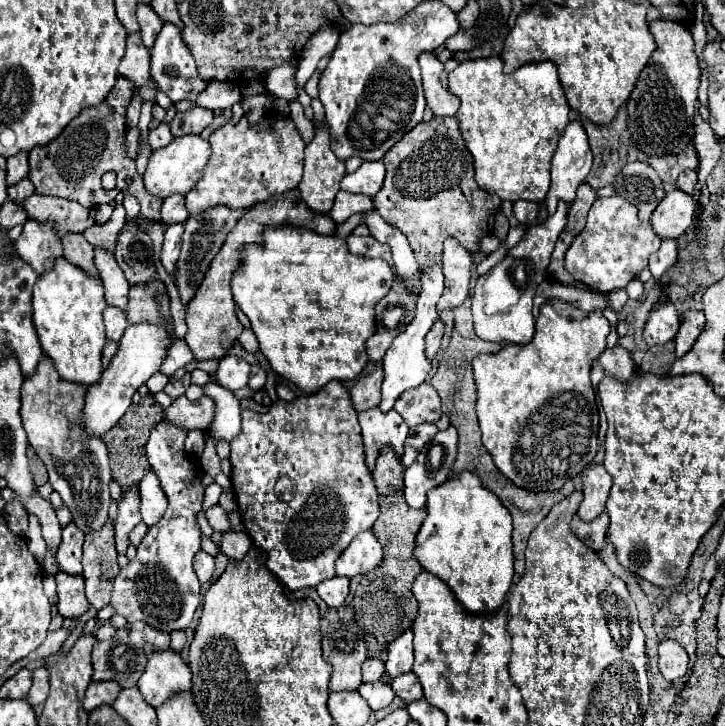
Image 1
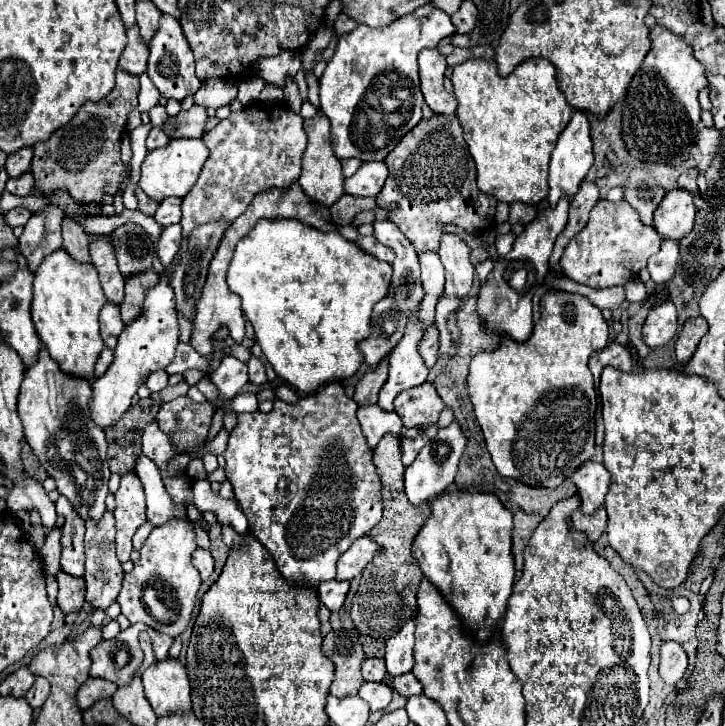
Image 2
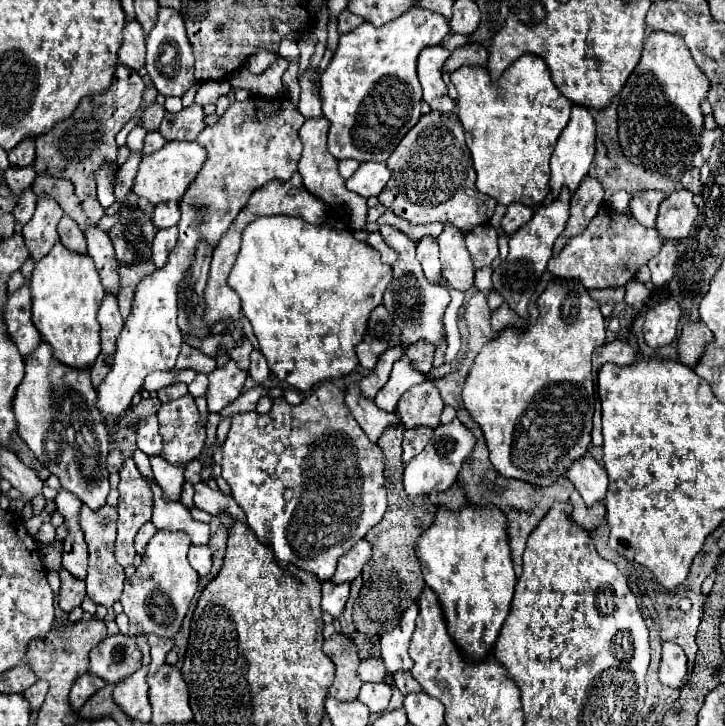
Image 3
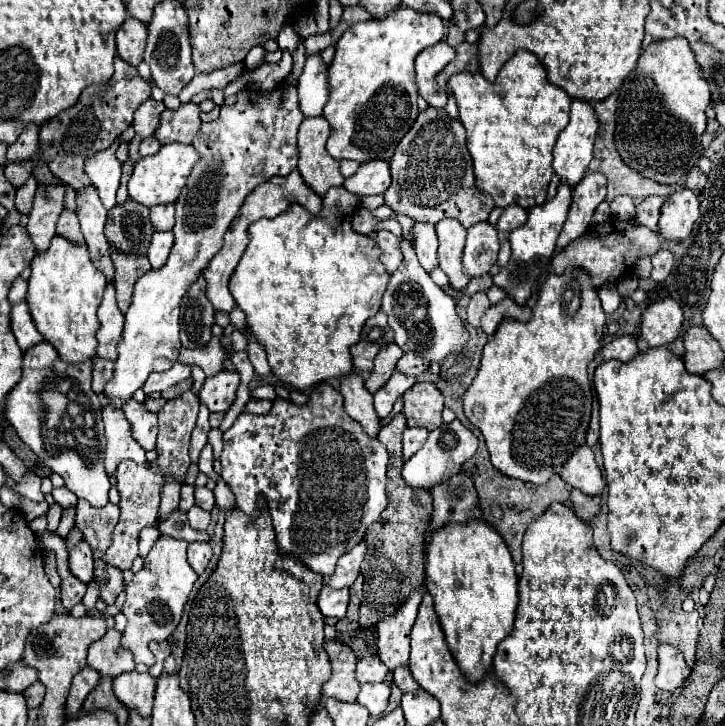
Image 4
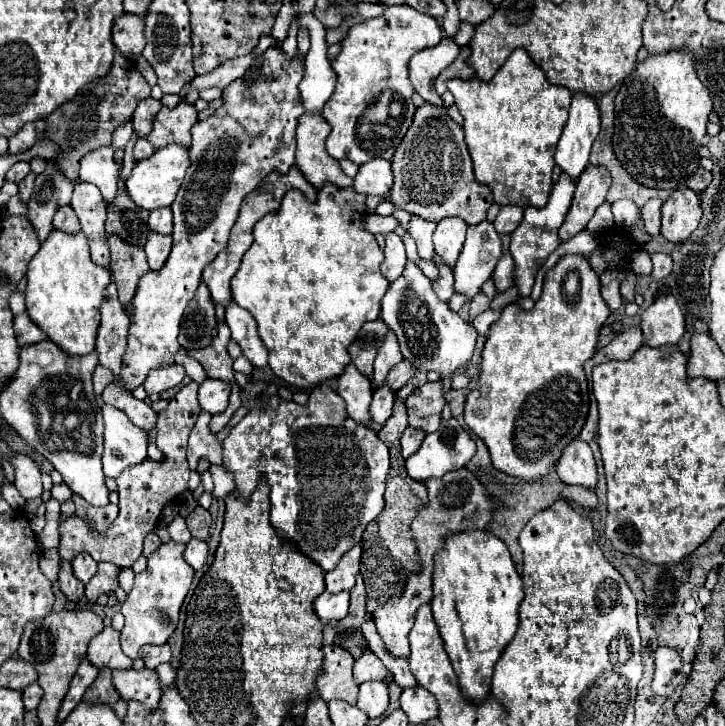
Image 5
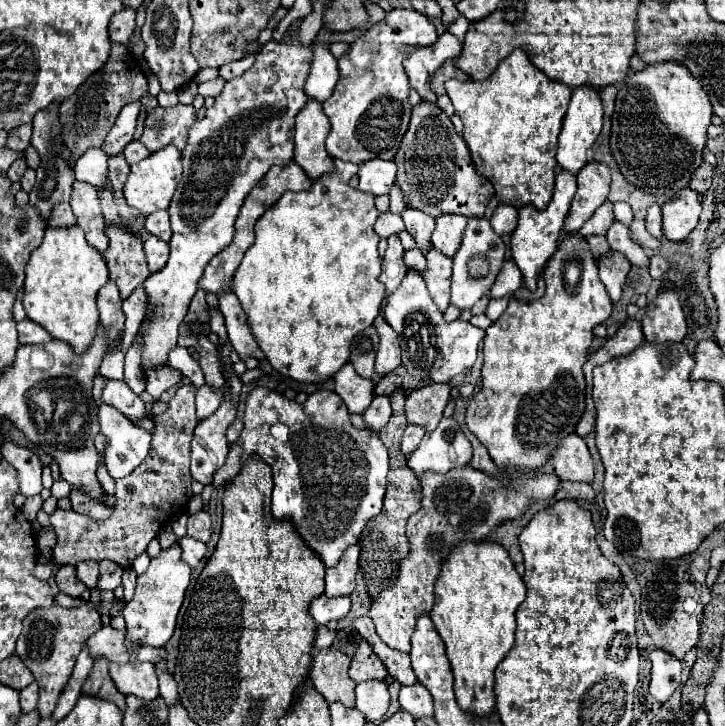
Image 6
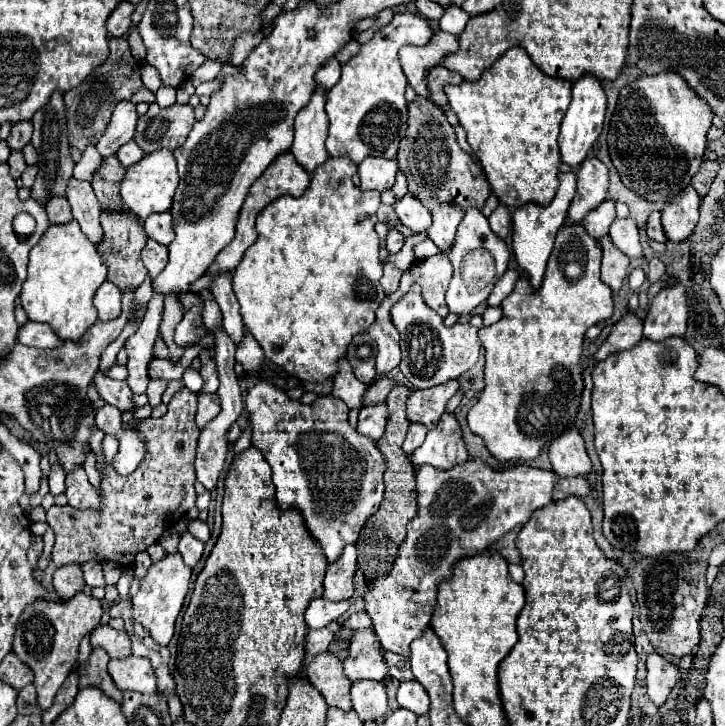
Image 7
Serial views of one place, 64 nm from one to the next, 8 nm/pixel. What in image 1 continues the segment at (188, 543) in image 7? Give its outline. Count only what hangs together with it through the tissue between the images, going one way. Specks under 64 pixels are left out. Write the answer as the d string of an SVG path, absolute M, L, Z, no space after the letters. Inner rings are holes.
M200 550L196 556L194 556L194 570L196 570L196 576L200 578L200 582L208 582L214 574L214 558L210 554L206 554L204 550Z

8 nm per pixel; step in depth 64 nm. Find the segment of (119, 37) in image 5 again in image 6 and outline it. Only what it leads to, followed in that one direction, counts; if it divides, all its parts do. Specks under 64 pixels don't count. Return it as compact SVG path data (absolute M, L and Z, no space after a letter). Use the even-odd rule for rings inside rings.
M128 6L122 8L120 12L116 12L116 14L112 16L110 28L108 28L110 40L112 40L112 42L118 42L118 44L130 46L130 36L132 36L132 32L134 32L134 28L136 28L134 18L136 18L136 12L134 12L132 8L128 8Z

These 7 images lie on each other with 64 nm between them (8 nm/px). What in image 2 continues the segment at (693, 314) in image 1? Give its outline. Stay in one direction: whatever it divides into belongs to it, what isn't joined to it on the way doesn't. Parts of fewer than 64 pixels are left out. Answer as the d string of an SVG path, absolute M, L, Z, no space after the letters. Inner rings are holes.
M702 316L698 318L690 318L684 322L682 326L682 332L676 340L676 358L680 364L688 364L690 358L694 356L702 336L708 332L708 324Z

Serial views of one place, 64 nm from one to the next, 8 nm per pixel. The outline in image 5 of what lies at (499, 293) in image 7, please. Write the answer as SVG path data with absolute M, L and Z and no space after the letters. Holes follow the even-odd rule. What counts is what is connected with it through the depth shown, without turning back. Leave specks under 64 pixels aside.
M508 252L500 258L500 262L496 266L494 286L496 286L498 292L504 292L504 290L514 286L514 260L512 260L512 256Z

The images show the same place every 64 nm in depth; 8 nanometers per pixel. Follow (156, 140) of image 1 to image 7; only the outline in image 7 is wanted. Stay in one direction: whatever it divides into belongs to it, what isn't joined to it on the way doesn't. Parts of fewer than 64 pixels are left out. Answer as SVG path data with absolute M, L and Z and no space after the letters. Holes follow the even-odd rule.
M134 140L126 142L124 146L120 146L120 150L116 152L116 158L120 160L120 164L124 164L124 168L130 168L132 164L136 164L138 160L142 160L144 152L138 148L138 144Z

